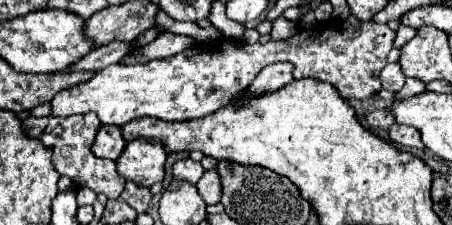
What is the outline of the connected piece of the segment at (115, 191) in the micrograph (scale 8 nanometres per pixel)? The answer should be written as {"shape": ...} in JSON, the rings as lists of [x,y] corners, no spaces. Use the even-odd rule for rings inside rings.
{"shape":[[[94,113],[84,115],[70,115],[70,117],[44,117],[44,119],[24,119],[22,129],[28,137],[42,141],[52,149],[52,163],[60,175],[66,175],[72,179],[76,187],[88,187],[96,193],[104,193],[108,199],[118,199],[124,191],[126,179],[116,173],[116,163],[110,159],[96,157],[90,147],[94,141],[94,135],[100,127],[100,119],[96,119]]]}

